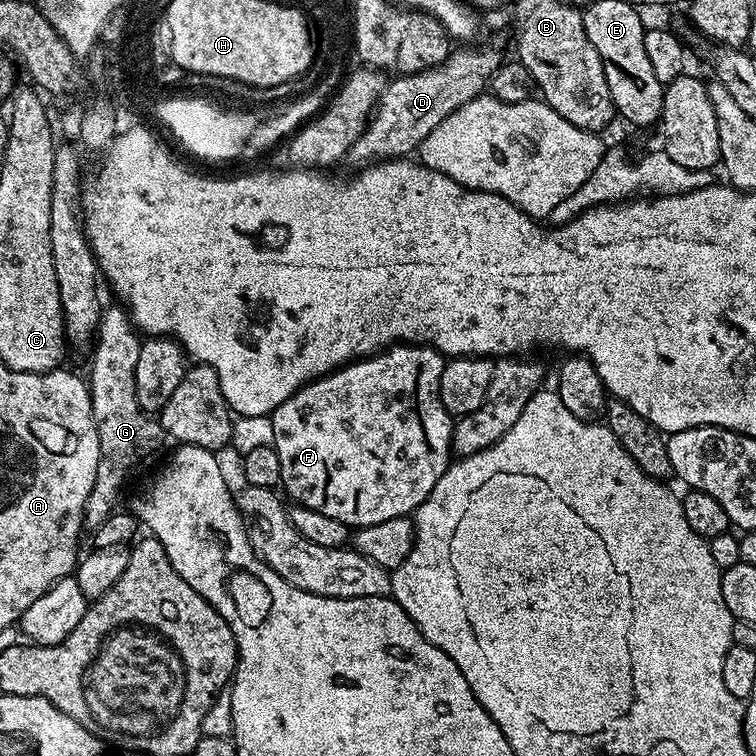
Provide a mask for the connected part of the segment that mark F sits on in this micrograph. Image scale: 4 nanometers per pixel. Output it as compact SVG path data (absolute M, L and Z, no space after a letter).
M399 343L391 348L385 348L374 356L353 360L343 368L329 372L327 376L317 376L316 379L302 385L290 398L286 398L282 406L272 411L271 417L274 426L274 447L281 463L280 484L288 491L287 499L310 510L318 510L318 514L326 514L326 518L338 518L338 522L349 525L353 529L374 526L378 522L386 522L390 518L399 516L411 517L417 506L426 502L430 490L434 490L434 486L450 467L448 456L450 457L452 452L454 417L446 410L446 406L442 406L440 397L440 383L445 363L445 357L431 346Z

